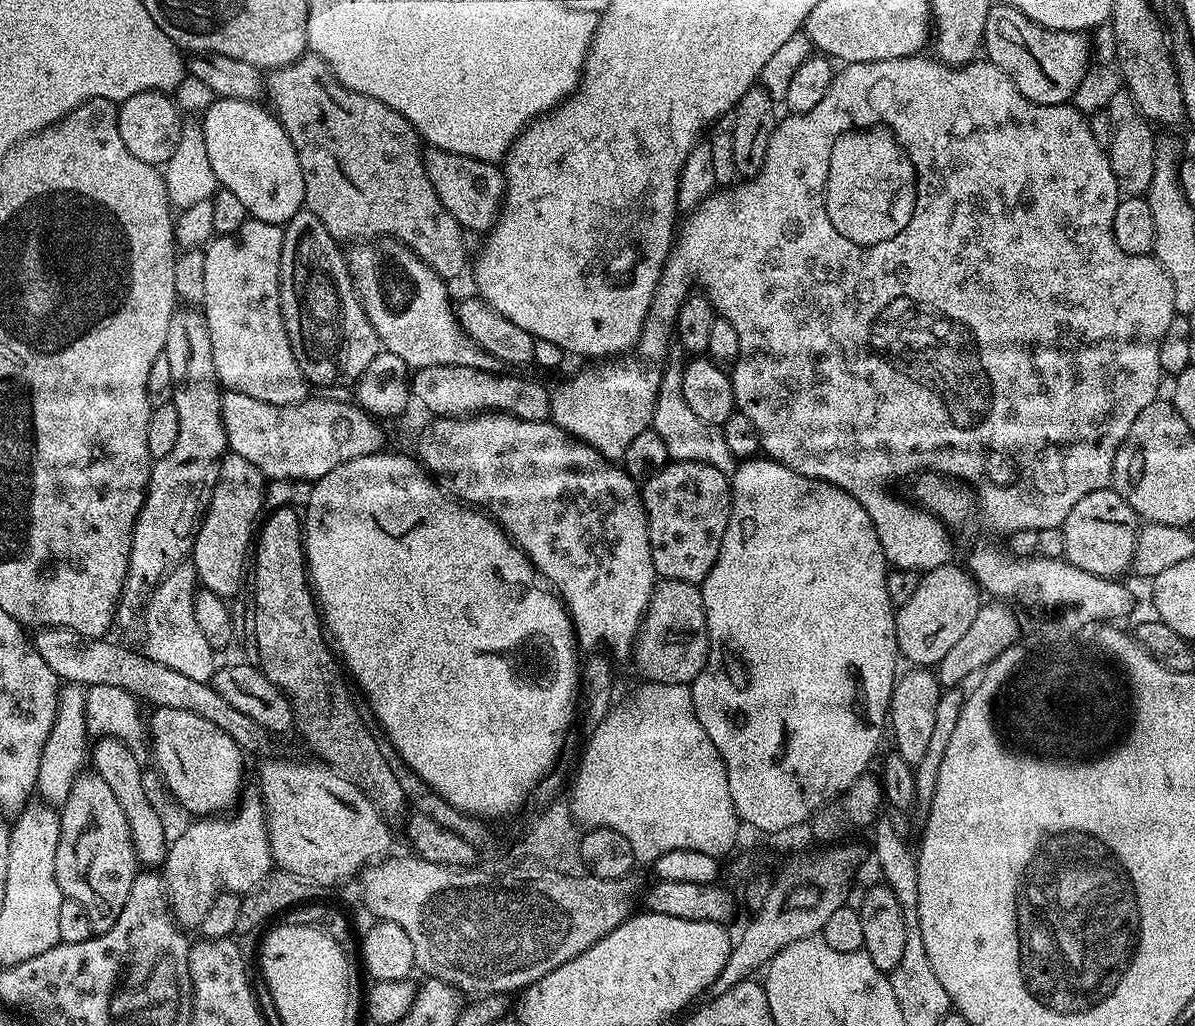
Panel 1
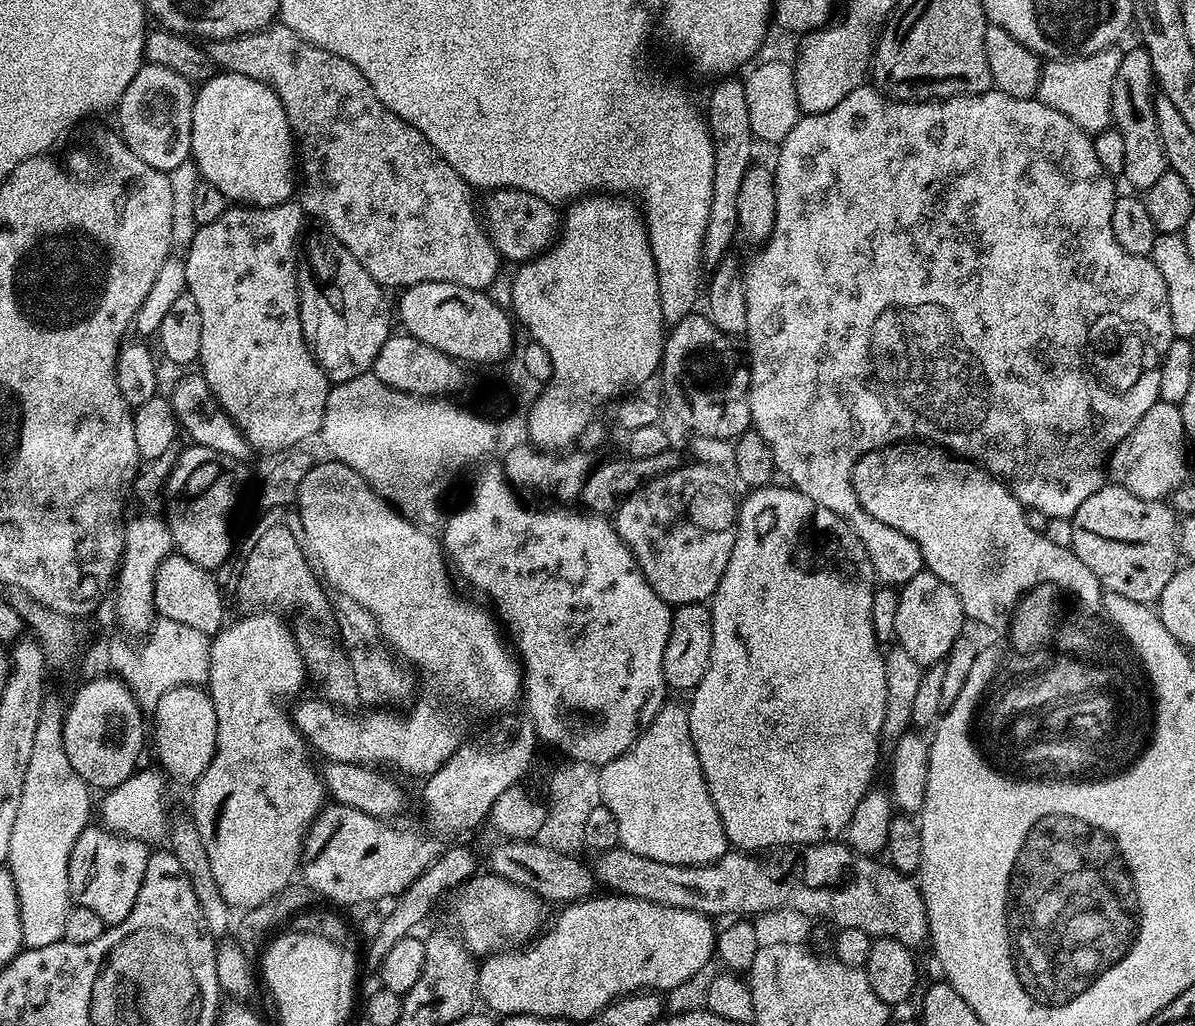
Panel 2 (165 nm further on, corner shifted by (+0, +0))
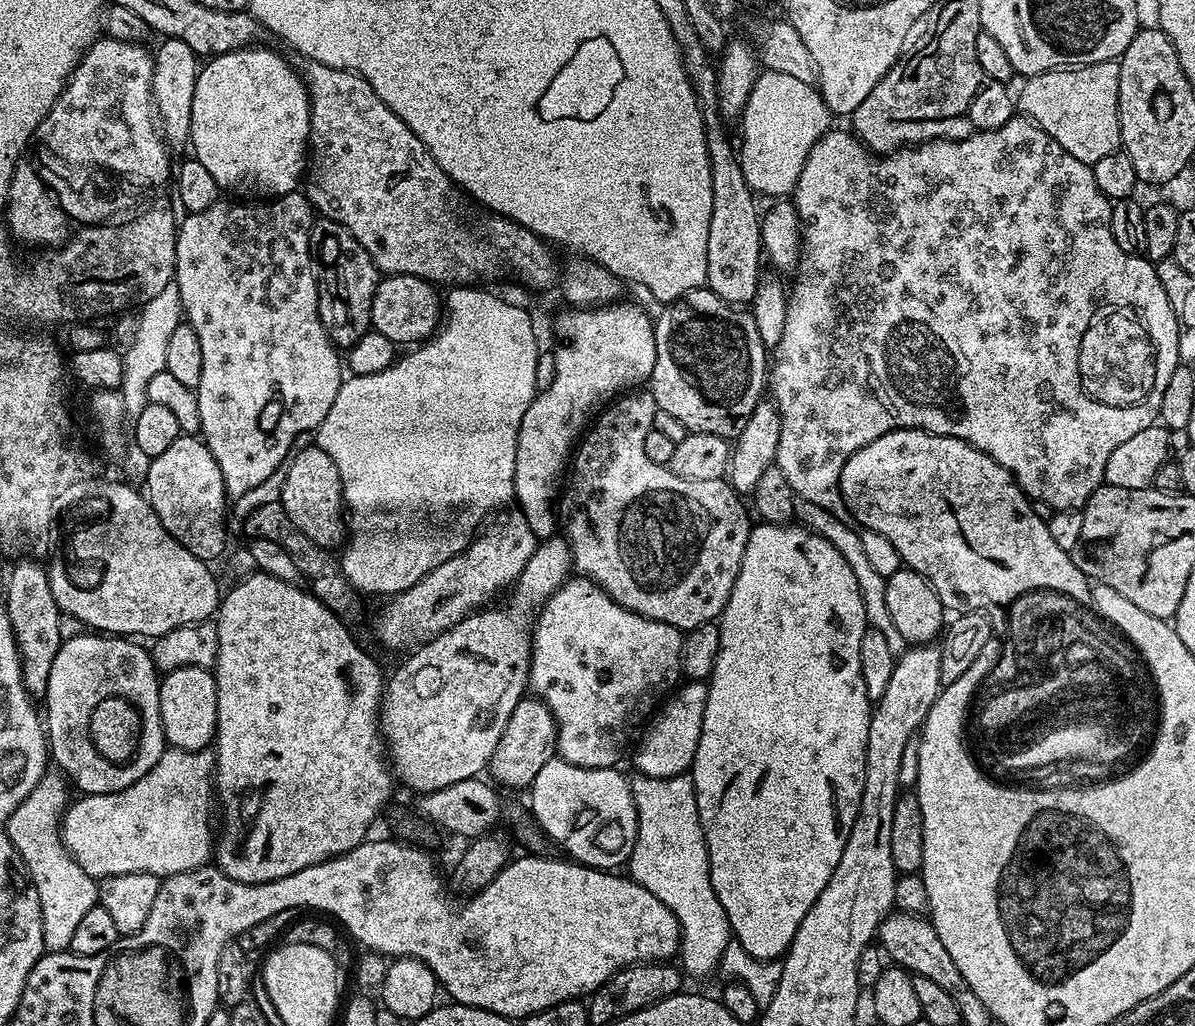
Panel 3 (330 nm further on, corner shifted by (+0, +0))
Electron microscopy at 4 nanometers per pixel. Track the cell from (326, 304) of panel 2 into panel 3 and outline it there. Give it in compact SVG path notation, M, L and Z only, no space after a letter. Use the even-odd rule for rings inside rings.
M317 219L312 225L310 246L314 257L314 271L318 286L318 314L326 334L337 349L347 350L370 330L372 315L370 306L374 290L382 276L376 264L362 250L362 246L338 222Z

